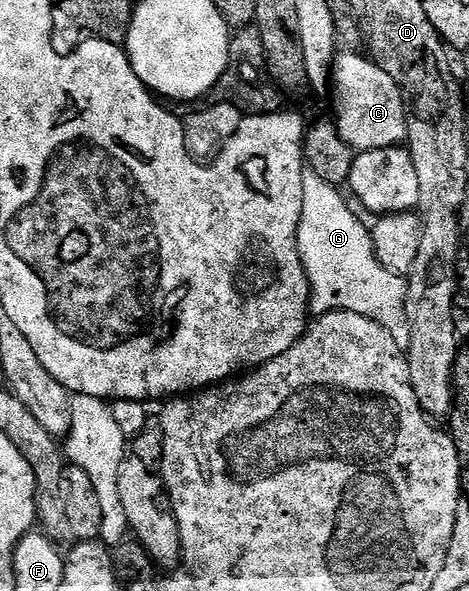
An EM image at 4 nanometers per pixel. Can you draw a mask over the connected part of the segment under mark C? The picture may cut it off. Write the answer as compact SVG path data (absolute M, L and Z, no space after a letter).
M345 50L337 54L332 61L332 77L330 80L330 100L336 106L334 122L342 141L350 145L352 150L373 151L374 149L386 149L403 144L408 137L408 117L404 94L394 85L390 73L386 73L376 63L372 62L367 54Z

